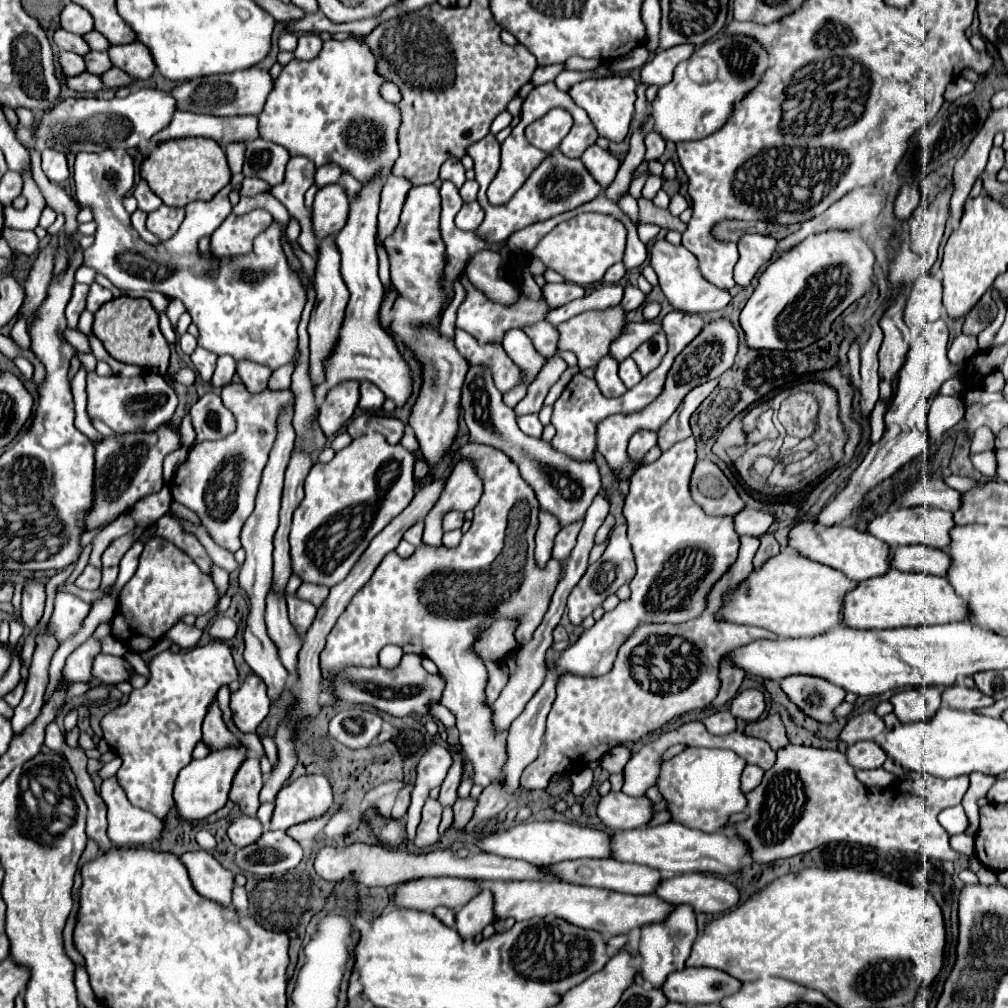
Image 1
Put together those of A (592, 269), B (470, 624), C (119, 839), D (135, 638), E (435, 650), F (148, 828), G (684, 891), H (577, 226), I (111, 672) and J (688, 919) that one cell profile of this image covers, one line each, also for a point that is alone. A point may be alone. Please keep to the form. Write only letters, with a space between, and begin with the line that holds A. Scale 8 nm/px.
A H
B E
C F
D
G
I
J

